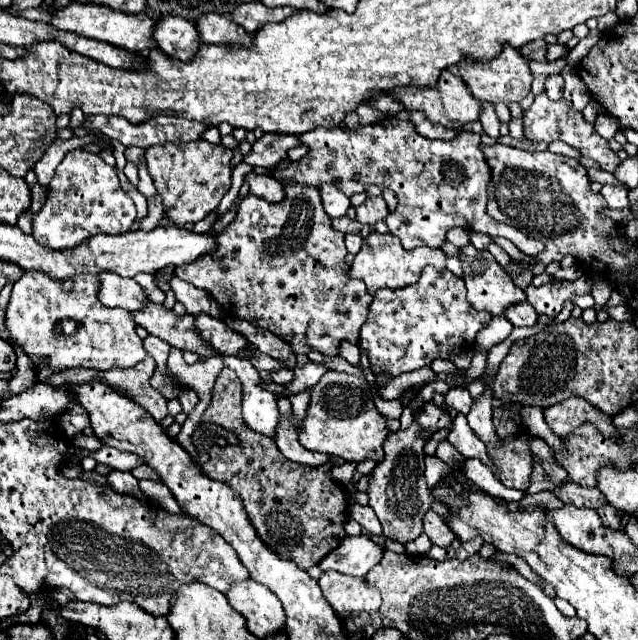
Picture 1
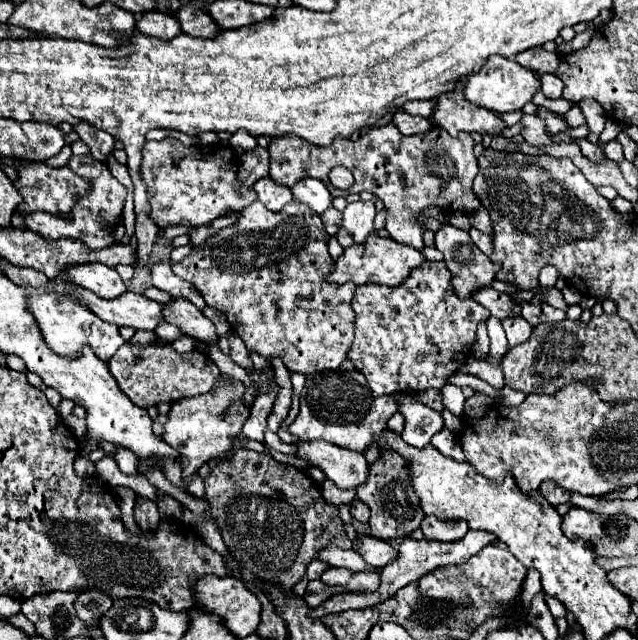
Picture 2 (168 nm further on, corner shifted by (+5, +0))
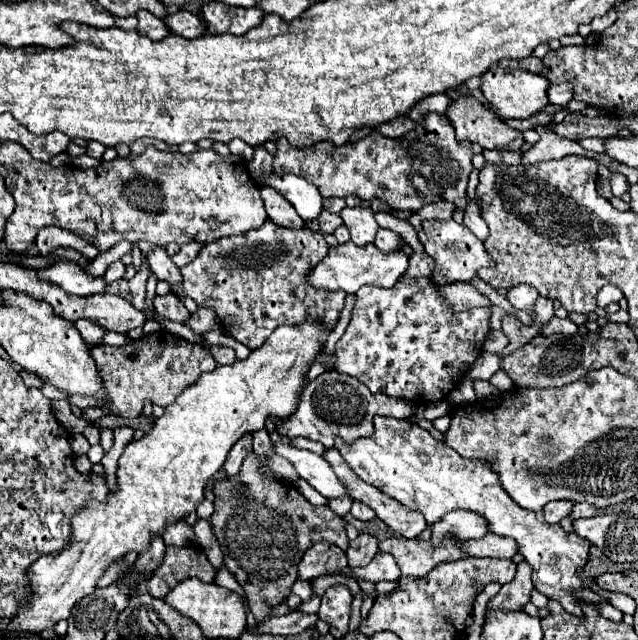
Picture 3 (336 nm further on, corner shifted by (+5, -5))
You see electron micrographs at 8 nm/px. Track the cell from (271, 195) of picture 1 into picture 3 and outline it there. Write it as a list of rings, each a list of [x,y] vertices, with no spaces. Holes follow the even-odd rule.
[[[264,186],[262,188],[262,200],[264,200],[266,212],[274,224],[284,226],[284,228],[294,228],[294,230],[304,228],[304,220],[298,216],[294,206],[290,206],[290,202],[282,194]]]

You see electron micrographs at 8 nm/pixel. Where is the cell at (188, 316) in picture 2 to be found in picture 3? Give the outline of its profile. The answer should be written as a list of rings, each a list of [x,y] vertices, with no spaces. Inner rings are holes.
[[[172,292],[166,296],[154,296],[154,308],[158,314],[162,314],[168,320],[176,320],[176,322],[186,322],[190,318],[190,312],[186,310],[186,306],[182,304],[182,300],[178,300]]]

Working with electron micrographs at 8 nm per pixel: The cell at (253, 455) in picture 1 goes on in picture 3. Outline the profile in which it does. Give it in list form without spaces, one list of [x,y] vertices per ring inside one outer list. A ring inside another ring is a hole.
[[[248,454],[242,470],[234,480],[214,484],[214,514],[210,524],[224,552],[224,566],[244,588],[250,610],[256,620],[270,616],[276,602],[284,602],[290,586],[296,582],[298,562],[302,554],[320,540],[336,540],[346,550],[346,522],[326,506],[312,506],[290,484],[274,482],[258,472],[262,462],[256,454]]]

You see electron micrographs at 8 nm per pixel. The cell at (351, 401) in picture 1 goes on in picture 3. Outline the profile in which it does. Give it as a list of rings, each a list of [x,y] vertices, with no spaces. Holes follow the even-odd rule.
[[[324,372],[312,382],[302,392],[302,400],[298,410],[286,418],[286,420],[276,420],[276,432],[288,438],[308,438],[322,442],[326,448],[334,446],[334,438],[340,436],[346,442],[354,442],[356,438],[368,436],[374,432],[372,426],[372,416],[382,414],[382,416],[392,416],[392,418],[410,418],[414,414],[414,406],[406,400],[394,400],[382,394],[370,394],[364,384],[358,384],[358,380],[350,376],[342,376],[338,372]]]

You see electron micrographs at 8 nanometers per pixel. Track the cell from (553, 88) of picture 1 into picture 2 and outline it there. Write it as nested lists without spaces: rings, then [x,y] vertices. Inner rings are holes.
[[[542,75],[542,77],[540,77],[540,83],[542,83],[542,93],[544,93],[548,99],[560,99],[560,97],[562,97],[562,87],[564,87],[564,83],[562,83],[556,75]]]

